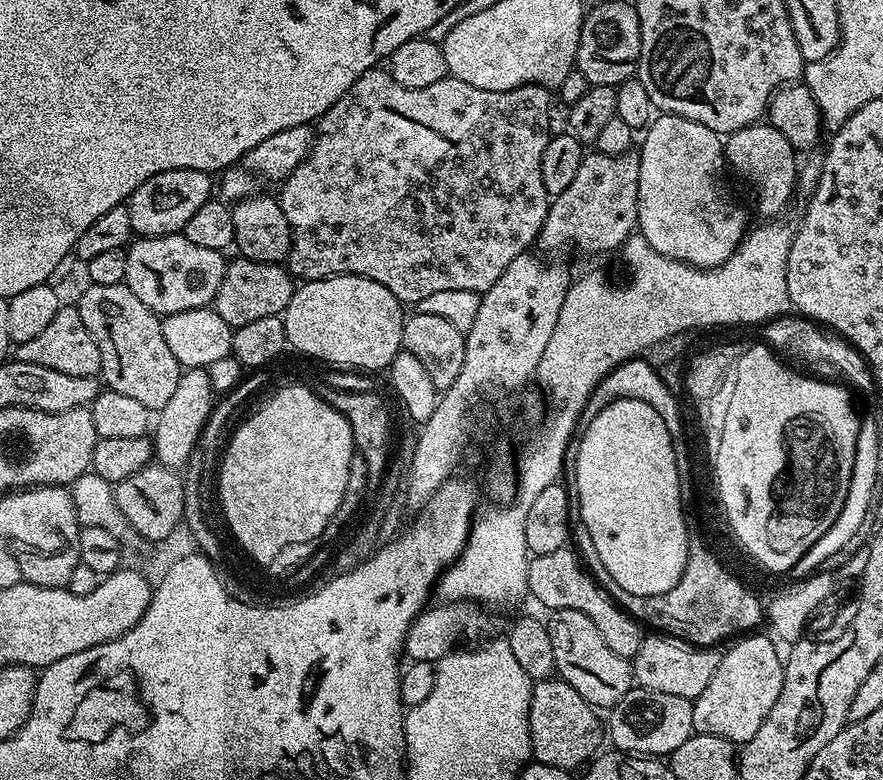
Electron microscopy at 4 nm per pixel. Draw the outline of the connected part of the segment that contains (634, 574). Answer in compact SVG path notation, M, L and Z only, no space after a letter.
M634 398L610 402L605 409L598 409L591 413L592 421L579 433L580 445L576 448L576 492L574 488L574 504L580 507L578 519L584 523L590 539L594 542L594 547L598 550L598 558L602 566L606 566L607 573L614 578L618 585L622 586L627 593L638 595L660 595L666 594L668 590L678 584L686 569L687 560L687 524L688 520L684 516L685 501L680 498L679 474L681 468L675 465L674 446L671 445L670 430L666 430L666 424L655 412L654 406L646 406L646 402L638 402Z

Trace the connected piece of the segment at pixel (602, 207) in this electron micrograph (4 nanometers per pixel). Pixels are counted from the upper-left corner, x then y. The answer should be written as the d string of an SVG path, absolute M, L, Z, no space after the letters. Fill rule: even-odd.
M592 150L585 155L582 166L578 166L578 174L574 177L574 182L570 182L570 186L566 186L566 190L562 190L562 194L558 194L548 205L548 213L544 219L544 224L540 227L540 235L538 237L539 247L544 247L545 253L556 252L559 248L577 248L580 252L612 252L619 249L628 241L628 237L633 235L638 228L638 174L640 173L640 153L636 150L623 152L617 156L610 154L602 154L601 152Z

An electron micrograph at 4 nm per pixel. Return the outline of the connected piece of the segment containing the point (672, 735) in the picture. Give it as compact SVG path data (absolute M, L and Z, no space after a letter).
M639 686L631 688L626 694L626 698L622 698L622 702L614 705L606 716L606 736L609 741L612 739L613 745L611 744L611 747L615 751L649 758L671 757L672 752L678 750L678 746L682 746L682 742L686 742L686 738L693 736L693 726L692 701L686 698L678 698L678 694L658 694L658 690Z

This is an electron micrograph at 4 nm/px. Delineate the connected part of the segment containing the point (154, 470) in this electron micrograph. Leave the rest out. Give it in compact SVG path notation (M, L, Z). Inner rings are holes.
M154 462L114 488L116 505L127 521L149 543L156 544L170 537L183 523L185 492L183 477L175 470Z

